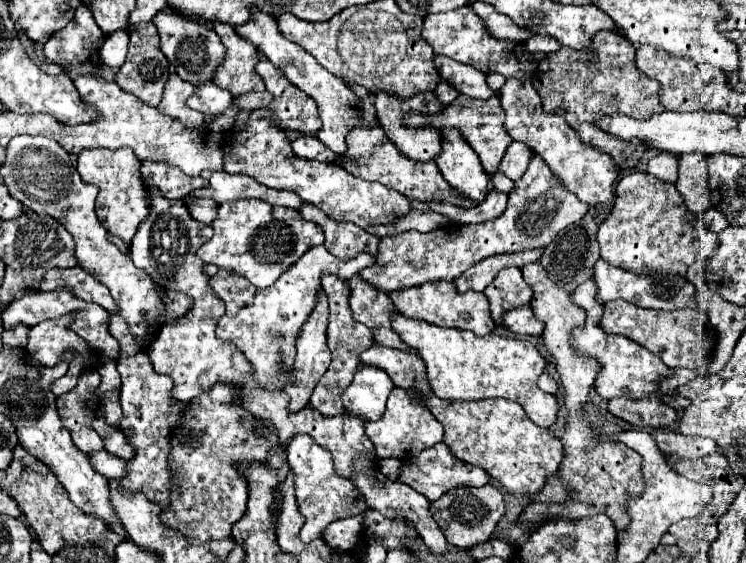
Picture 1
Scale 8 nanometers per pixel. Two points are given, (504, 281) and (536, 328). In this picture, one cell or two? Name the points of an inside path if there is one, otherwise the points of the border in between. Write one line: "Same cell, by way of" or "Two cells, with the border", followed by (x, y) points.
Two cells, with the border (503, 326), (503, 316), (505, 316), (505, 314), (508, 311), (530, 304)

